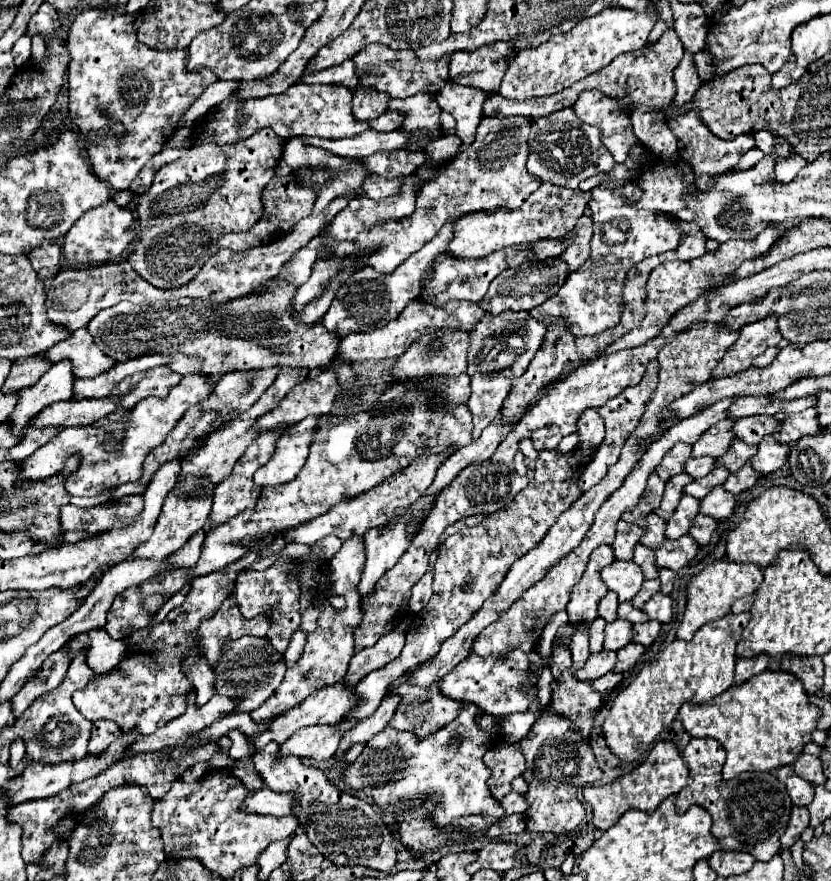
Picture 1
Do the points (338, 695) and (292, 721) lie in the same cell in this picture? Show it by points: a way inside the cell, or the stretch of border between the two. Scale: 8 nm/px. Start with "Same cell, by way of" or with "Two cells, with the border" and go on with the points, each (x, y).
Same cell, by way of (295, 725)

